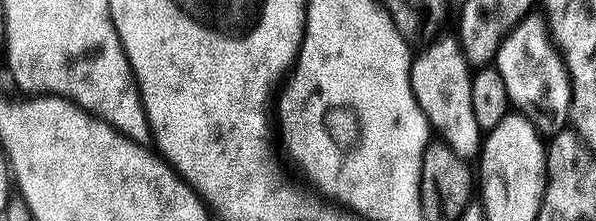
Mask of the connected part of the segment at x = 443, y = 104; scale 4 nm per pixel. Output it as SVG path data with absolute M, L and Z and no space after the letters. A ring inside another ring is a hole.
M440 35L431 43L425 44L420 54L415 54L412 62L412 90L420 110L426 115L429 126L436 129L441 140L447 142L449 147L460 157L465 159L479 158L482 148L482 130L478 127L478 119L474 119L474 107L470 103L470 87L472 86L473 70L470 68L460 42L455 36L444 37Z

